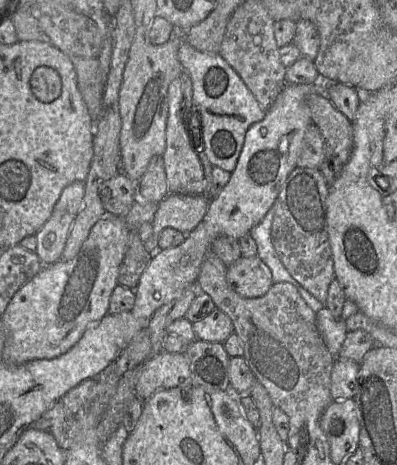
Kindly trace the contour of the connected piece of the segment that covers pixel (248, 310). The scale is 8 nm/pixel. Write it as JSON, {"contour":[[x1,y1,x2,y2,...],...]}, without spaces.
{"contour":[[209,251,201,265,197,279,199,292,208,294,217,309,224,312,232,321,234,333,243,345,243,358,250,370,266,391,273,405,289,417,288,437,300,435,307,422,319,422,321,415,333,401,330,392,331,372,336,360,326,347,316,322,316,313,306,304,298,290,290,283,273,283,269,291,260,298,243,298,227,283,227,266]]}

